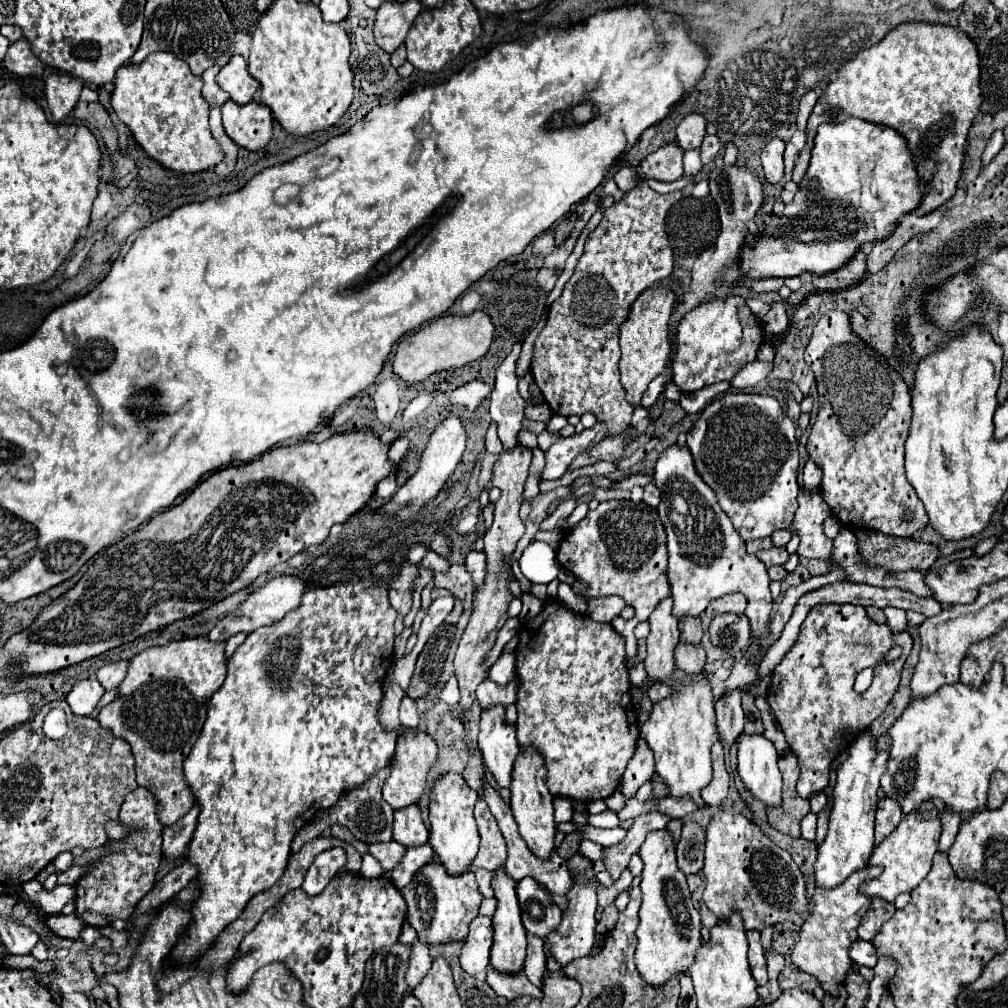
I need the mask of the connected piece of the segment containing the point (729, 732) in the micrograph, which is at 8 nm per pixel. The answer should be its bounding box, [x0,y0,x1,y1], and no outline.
[715,689,745,745]

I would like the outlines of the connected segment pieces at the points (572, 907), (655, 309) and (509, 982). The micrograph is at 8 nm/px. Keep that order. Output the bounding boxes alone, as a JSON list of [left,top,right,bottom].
[[545,873,597,971],[619,285,677,405],[487,969,543,1001]]

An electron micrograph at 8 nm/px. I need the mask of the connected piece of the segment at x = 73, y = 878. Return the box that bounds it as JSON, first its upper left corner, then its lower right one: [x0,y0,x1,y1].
[57,863,83,885]

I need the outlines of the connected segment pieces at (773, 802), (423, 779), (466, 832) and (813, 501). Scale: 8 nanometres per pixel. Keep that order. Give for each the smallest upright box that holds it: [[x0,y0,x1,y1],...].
[[737,735,781,807],[383,729,437,811],[429,773,479,877],[789,491,833,561]]

